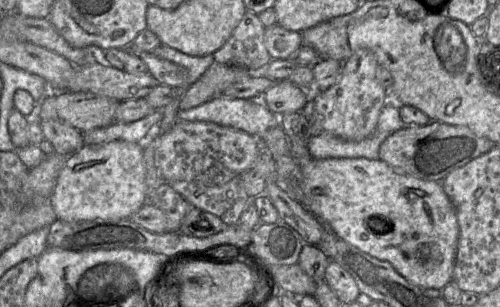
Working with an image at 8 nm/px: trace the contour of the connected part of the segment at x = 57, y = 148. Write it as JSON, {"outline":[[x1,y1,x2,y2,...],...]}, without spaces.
{"outline":[[40,120,39,124,45,137,39,147,45,155,54,152,69,157,84,145,83,133,66,122]]}

